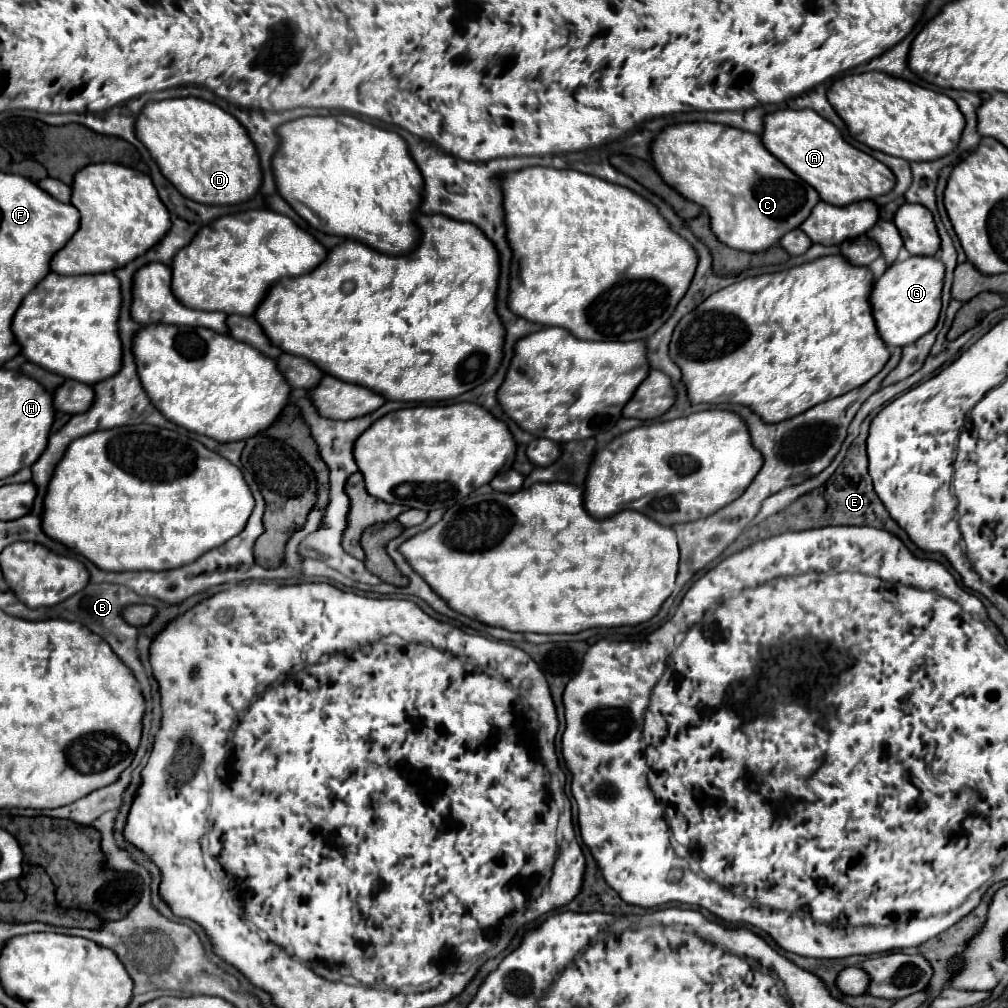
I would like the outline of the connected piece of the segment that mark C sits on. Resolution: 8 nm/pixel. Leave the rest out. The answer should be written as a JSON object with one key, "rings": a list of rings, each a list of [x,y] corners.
{"rings":[[[681,123],[665,127],[651,145],[653,163],[659,175],[683,197],[705,207],[711,215],[711,229],[717,239],[741,251],[765,251],[775,245],[785,233],[797,229],[821,201],[815,189],[801,177],[789,171],[775,155],[771,155],[761,137],[721,123]]]}

